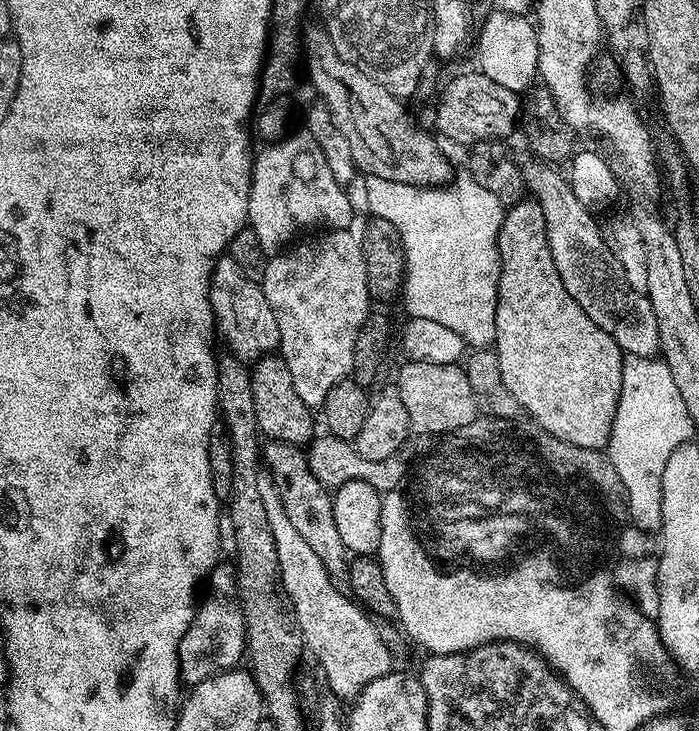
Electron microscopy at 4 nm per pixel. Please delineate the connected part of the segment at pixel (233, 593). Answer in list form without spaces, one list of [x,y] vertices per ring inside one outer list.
[[[217,563],[207,577],[206,591],[199,601],[194,618],[178,642],[180,678],[188,686],[208,680],[217,672],[235,669],[239,665],[236,663],[246,656],[246,630],[244,615],[238,603],[236,574],[231,563],[224,563]]]

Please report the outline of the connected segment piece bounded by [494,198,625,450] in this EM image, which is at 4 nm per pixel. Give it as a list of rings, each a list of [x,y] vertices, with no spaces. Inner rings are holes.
[[[523,198],[509,207],[498,234],[500,255],[500,281],[496,299],[496,338],[494,351],[498,366],[502,366],[502,382],[518,398],[521,409],[529,412],[531,419],[556,438],[574,442],[575,446],[607,449],[612,433],[612,423],[622,390],[622,366],[625,353],[620,351],[618,342],[606,334],[566,294],[562,278],[554,266],[550,254],[550,242],[546,236],[546,218],[531,198]]]

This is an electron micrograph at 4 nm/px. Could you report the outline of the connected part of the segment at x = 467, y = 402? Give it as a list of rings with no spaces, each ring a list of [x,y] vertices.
[[[408,360],[401,366],[394,387],[402,394],[402,402],[406,405],[409,429],[413,433],[421,432],[421,437],[458,430],[458,426],[467,426],[478,417],[474,390],[470,390],[470,378],[466,378],[460,364]]]

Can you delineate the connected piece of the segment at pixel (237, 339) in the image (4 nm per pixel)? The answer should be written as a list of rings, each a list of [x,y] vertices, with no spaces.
[[[226,254],[221,256],[212,268],[210,302],[212,312],[216,316],[219,335],[224,335],[224,340],[229,346],[227,349],[237,360],[255,362],[279,349],[278,318],[274,318],[274,310],[266,298],[263,287],[246,274],[242,274],[238,262],[234,262],[234,258]]]

